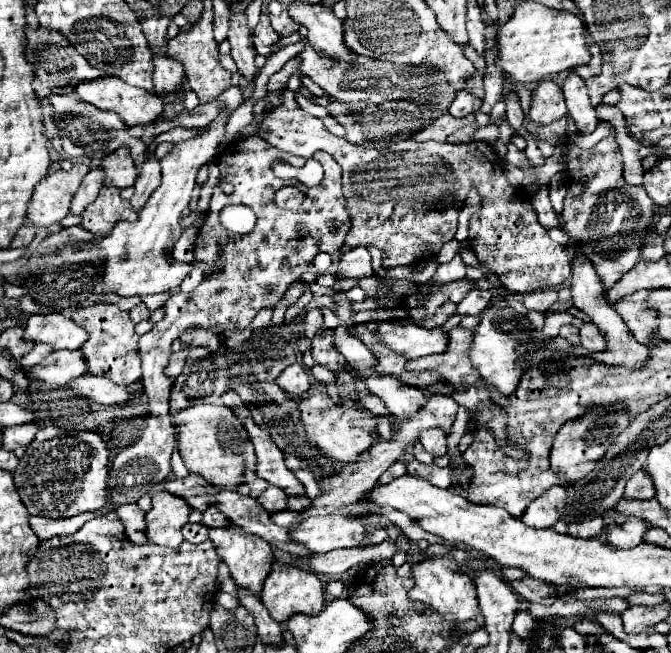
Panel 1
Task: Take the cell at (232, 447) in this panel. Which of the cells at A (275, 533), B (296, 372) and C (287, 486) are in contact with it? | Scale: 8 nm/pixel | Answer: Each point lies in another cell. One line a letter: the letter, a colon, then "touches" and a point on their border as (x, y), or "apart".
A: touches (224, 488)
B: apart
C: touches (251, 444)

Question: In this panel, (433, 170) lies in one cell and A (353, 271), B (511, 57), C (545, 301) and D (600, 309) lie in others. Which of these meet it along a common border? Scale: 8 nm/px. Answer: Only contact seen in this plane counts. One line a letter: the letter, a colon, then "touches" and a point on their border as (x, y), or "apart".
A: touches (358, 246)
B: apart
C: touches (536, 290)
D: touches (571, 268)

